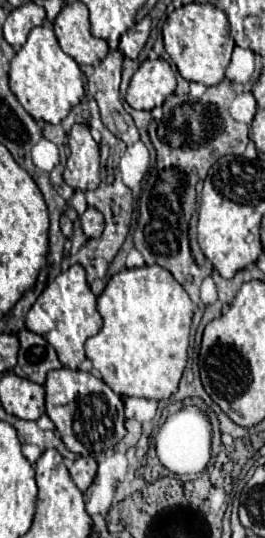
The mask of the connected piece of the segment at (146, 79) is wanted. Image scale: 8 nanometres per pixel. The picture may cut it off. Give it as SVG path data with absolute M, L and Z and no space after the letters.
M145 60L133 74L127 90L127 104L135 110L153 110L175 92L175 74L165 60Z

